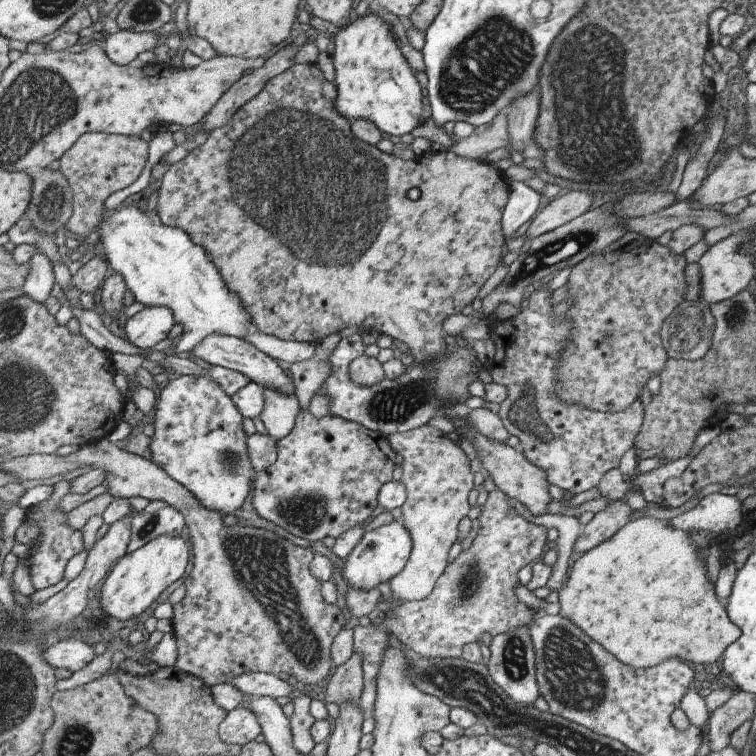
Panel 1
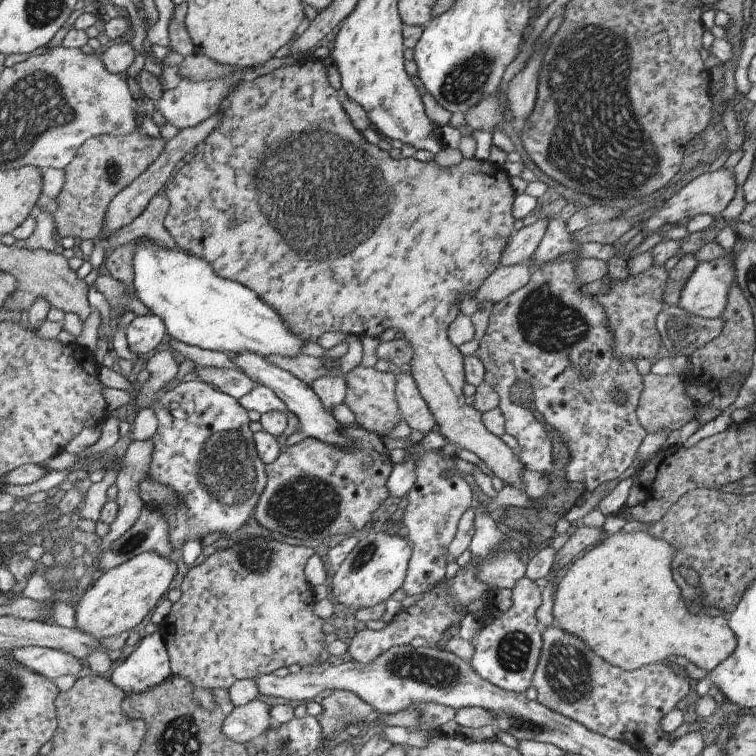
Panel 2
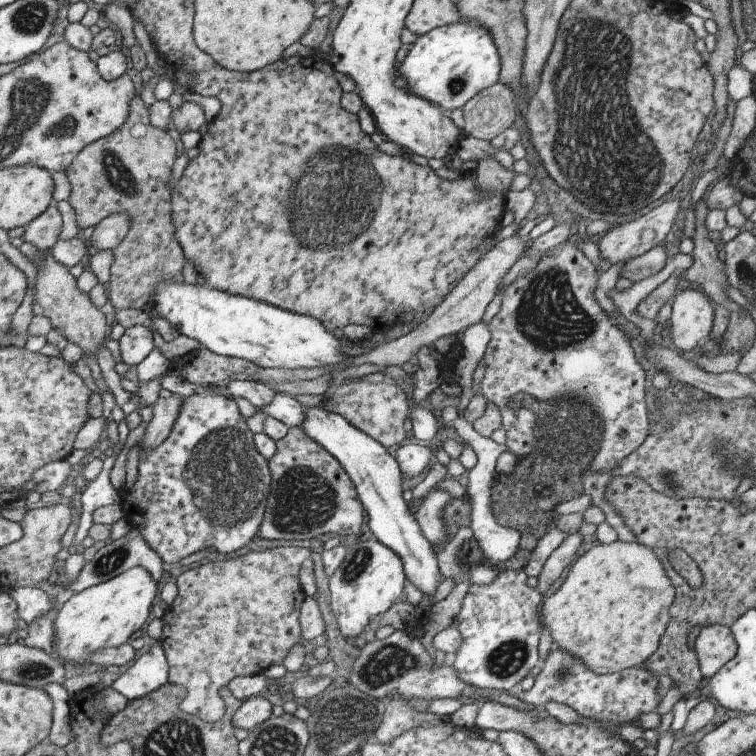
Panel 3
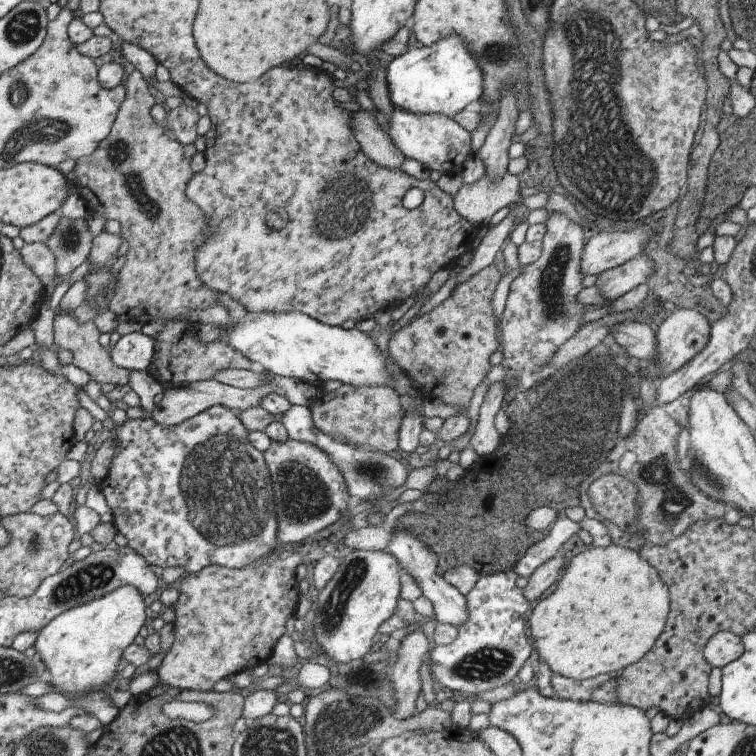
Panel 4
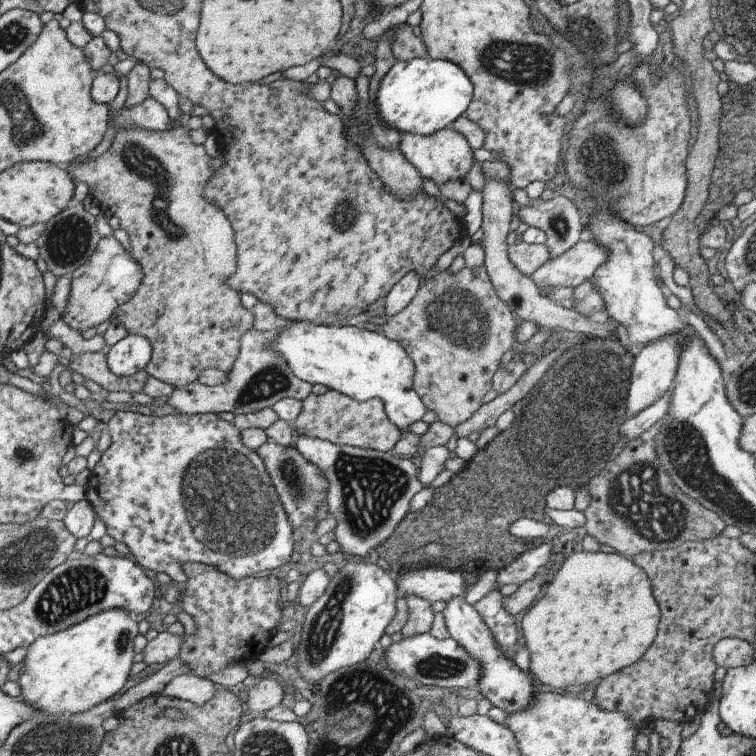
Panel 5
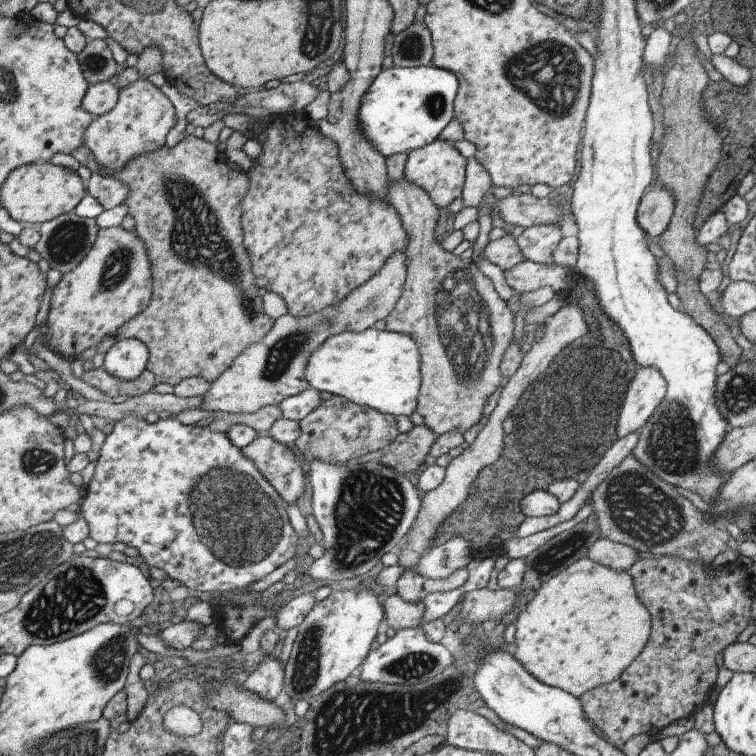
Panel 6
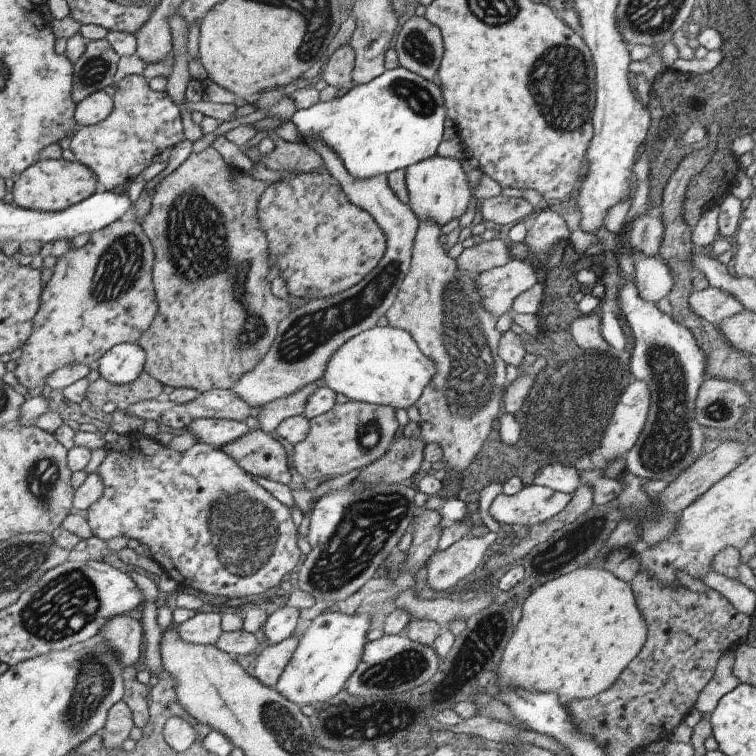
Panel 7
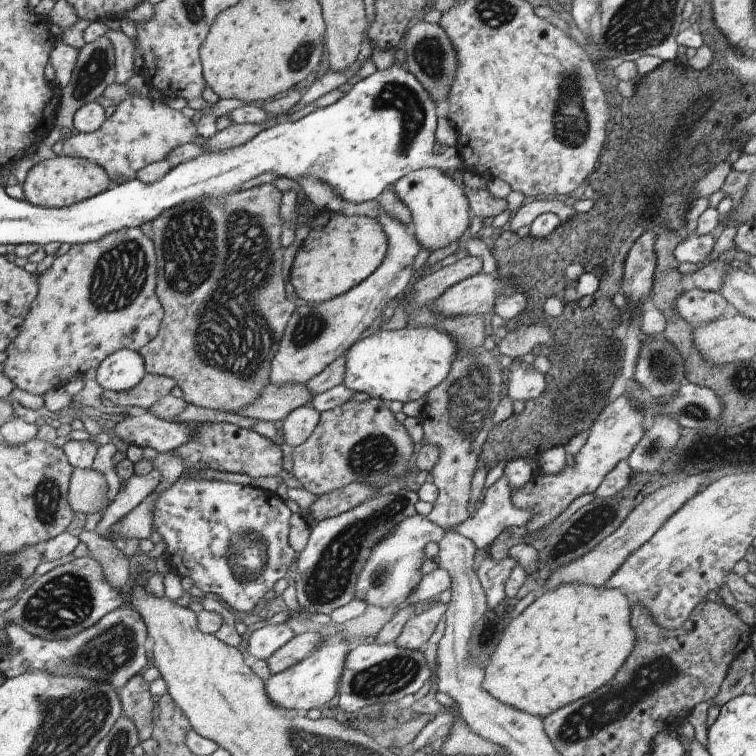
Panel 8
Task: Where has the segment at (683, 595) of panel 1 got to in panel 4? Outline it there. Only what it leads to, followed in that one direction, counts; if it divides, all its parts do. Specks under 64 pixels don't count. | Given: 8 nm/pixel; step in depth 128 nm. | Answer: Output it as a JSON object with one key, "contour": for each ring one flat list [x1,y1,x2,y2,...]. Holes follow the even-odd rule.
{"contour":[[610,544,593,547,571,555,567,568,559,578,553,593,538,599,527,616,527,630,532,646,551,673,576,681,602,674,617,674,637,662,651,650,663,630,668,614,669,593,657,571,634,550],[717,632,703,646,703,657,711,668,721,668,743,654,743,644,739,635,732,632]]}

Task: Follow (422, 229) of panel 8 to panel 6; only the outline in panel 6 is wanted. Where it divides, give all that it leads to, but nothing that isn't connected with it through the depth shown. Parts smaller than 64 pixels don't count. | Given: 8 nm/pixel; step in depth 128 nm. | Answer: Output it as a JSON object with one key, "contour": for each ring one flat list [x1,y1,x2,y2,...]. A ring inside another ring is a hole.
{"contour":[[435,139,429,146,406,154,403,174,407,182,425,190,425,194,437,208,446,210,453,200,461,196,465,184,466,162,467,159,453,148,453,142]]}

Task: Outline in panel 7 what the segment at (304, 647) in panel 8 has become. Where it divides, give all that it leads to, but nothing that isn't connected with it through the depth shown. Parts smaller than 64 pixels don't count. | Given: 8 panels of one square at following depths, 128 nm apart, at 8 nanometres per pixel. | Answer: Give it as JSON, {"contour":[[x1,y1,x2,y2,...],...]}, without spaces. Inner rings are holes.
{"contour":[[291,635,279,644,263,647,263,650,254,658,253,678,257,678,257,682,261,682,263,686,274,687,279,674,291,660,297,644,299,644,299,636]]}

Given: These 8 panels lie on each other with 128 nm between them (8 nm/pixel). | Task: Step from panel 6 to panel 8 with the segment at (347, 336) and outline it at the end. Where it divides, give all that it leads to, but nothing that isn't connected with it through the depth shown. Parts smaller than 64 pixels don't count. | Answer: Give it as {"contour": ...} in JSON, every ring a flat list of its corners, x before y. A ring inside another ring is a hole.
{"contour":[[407,324,399,330,364,333,345,354,343,386,355,392,365,392,382,401,405,403,425,396,451,370,457,358,457,340,431,326]]}

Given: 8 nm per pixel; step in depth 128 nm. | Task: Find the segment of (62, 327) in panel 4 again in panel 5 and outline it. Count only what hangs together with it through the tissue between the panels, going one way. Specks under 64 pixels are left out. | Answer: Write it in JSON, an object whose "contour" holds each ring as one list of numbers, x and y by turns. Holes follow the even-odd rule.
{"contour":[[100,351,94,353,77,353,71,360,69,368,73,372,92,380,106,391,140,392,148,376,144,371,136,372,128,377,117,376,107,368,106,356]]}

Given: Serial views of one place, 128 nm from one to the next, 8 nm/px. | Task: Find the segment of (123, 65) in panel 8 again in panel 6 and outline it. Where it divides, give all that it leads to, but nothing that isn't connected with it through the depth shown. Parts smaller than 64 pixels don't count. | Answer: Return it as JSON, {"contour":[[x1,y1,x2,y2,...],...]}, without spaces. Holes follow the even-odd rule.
{"contour":[[136,79,118,89,118,99,107,114,94,117,81,134,81,146,85,146,94,157,103,174,119,172,135,156,149,154,163,148,165,136,175,125,175,112,166,96,147,79]]}

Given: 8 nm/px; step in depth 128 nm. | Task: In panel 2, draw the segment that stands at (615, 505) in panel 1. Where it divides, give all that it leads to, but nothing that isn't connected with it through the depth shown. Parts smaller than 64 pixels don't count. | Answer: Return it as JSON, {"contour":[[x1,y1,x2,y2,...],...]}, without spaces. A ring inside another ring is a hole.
{"contour":[[579,525,577,529,569,534,564,544,554,552,553,561,551,562,550,572,557,573,568,562,571,562,575,556,579,556,583,550,593,546,601,541,601,536,605,532,602,528,589,528]]}

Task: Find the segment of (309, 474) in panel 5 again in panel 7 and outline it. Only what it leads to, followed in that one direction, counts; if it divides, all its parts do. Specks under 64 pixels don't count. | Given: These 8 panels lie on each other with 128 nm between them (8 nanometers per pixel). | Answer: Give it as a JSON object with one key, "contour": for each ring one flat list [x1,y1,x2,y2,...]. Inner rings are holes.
{"contour":[[261,429,247,430,237,440,219,446,233,462,250,474,279,484,289,484,291,474,287,466,286,452,276,437]]}

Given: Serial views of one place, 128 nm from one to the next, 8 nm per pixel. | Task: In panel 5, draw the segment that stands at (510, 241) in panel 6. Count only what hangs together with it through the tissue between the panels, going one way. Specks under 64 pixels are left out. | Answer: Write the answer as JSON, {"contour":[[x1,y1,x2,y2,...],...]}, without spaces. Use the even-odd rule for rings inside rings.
{"contour":[[519,239,512,245,507,246,507,258,509,262,525,276,545,263,549,258,549,250,543,244,527,244]]}

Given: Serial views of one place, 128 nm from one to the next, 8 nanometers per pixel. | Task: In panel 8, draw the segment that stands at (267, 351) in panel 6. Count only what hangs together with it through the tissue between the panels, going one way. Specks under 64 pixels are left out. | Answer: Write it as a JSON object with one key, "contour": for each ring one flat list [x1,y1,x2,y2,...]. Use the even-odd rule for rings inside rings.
{"contour":[[381,207,377,220,387,240,383,262,377,266,377,270,373,270,373,274,369,274,349,292,331,298,327,302,295,307,281,334,277,354,271,360,269,384,283,386,291,382,304,383,317,376,325,366,333,362,333,359,341,356,364,333,368,333,380,318,387,302,395,299,408,287,407,282,414,273,413,260,420,249,419,242,415,240,408,226,387,216,387,212,383,212]]}

